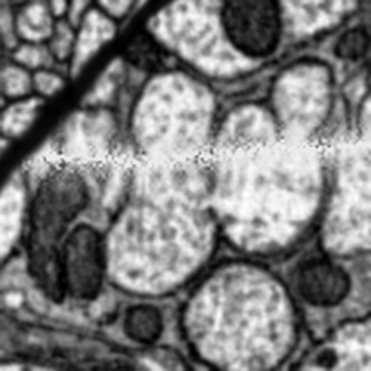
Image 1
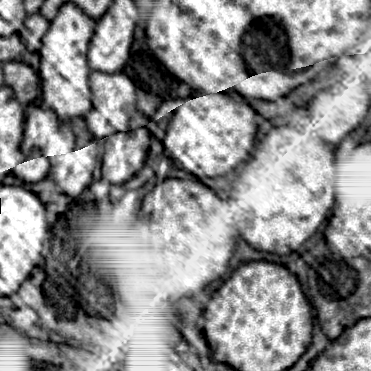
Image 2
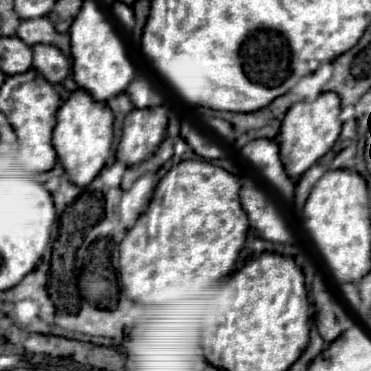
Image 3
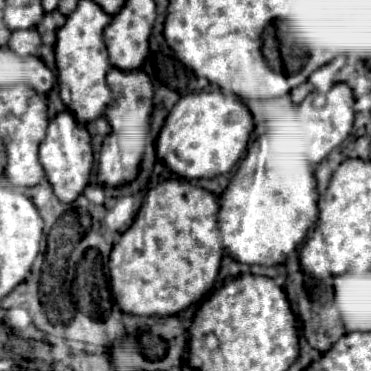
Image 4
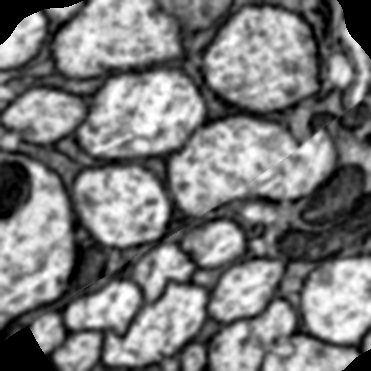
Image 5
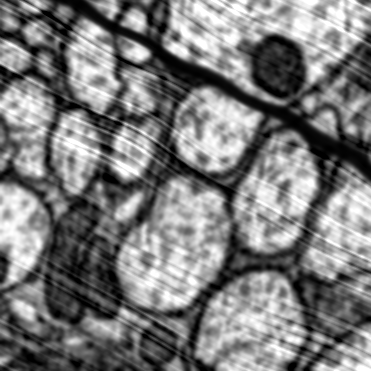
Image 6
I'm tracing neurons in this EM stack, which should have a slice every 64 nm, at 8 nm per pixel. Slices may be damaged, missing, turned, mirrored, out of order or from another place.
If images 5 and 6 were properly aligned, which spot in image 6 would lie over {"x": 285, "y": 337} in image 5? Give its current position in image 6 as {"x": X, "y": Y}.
{"x": 11, "y": 155}

